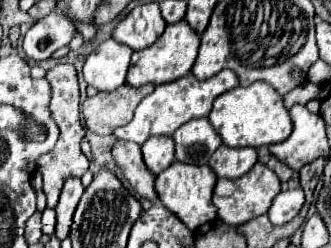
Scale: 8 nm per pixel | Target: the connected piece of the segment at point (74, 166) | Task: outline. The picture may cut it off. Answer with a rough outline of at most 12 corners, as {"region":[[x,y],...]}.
{"region":[[73,64],[47,70],[57,146],[39,158],[47,206],[65,178],[85,174],[79,84]]}

